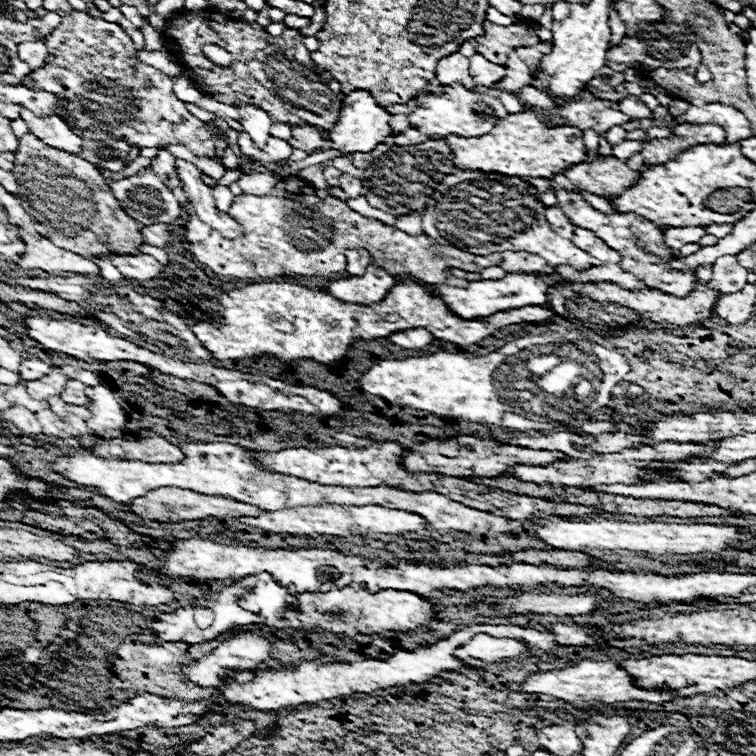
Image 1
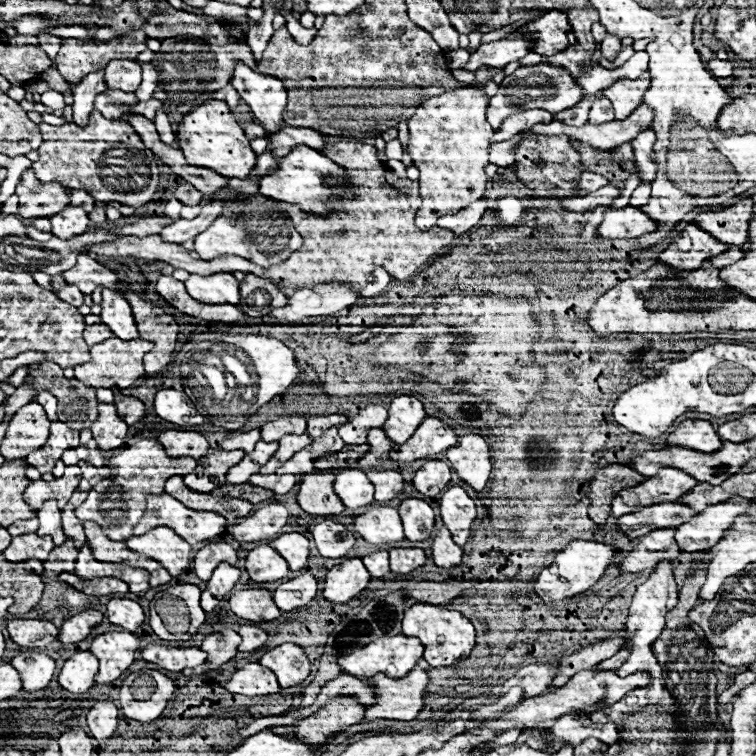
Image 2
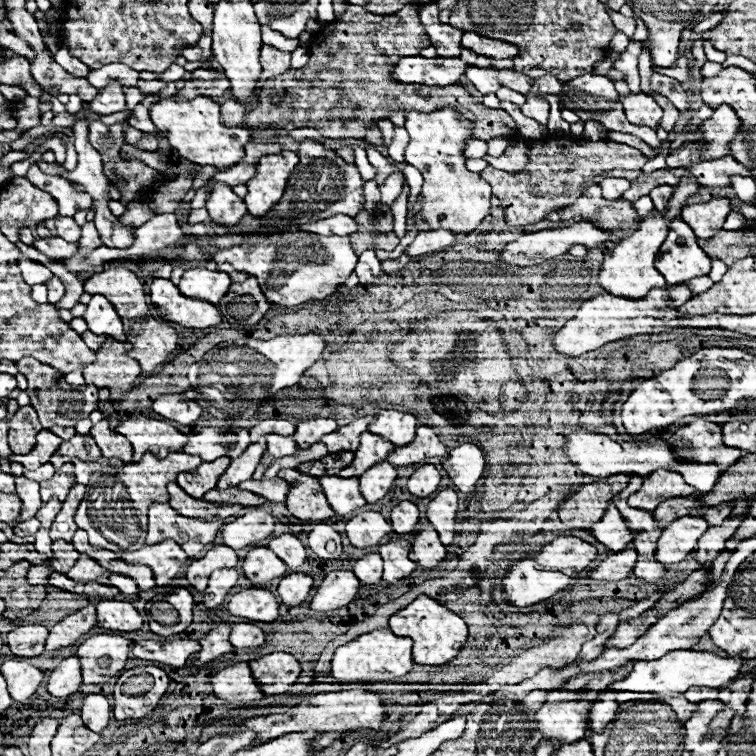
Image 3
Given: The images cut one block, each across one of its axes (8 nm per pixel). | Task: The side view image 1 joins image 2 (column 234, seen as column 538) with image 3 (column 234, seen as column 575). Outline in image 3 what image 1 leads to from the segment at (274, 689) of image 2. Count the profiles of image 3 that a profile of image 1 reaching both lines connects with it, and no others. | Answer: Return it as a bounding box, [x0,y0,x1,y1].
[212,662,264,704]

